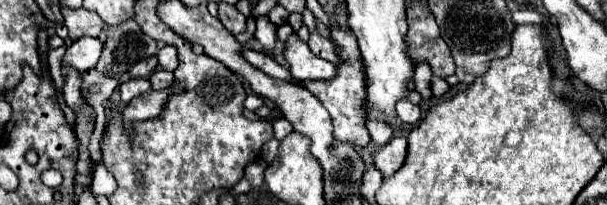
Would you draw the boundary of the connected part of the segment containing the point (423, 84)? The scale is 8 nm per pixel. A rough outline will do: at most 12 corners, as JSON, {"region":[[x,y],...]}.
{"region":[[427,60],[415,66],[415,90],[431,96],[431,64]]}

